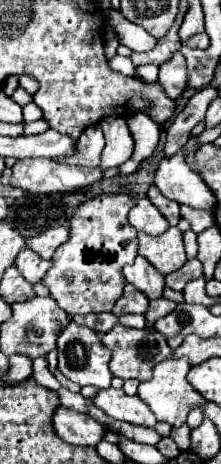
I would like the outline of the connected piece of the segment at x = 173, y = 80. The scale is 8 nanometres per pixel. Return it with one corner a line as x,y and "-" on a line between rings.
175,53
171,61
159,67
159,83
171,99
177,99
187,87
187,61
181,53

